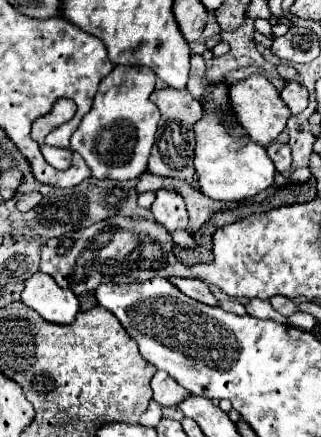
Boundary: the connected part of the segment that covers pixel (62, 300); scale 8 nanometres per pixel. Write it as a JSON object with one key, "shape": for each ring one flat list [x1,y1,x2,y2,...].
{"shape":[[34,273,22,291,22,301,38,311,46,321,68,325,80,311,78,297,70,289,62,289,50,275]]}

